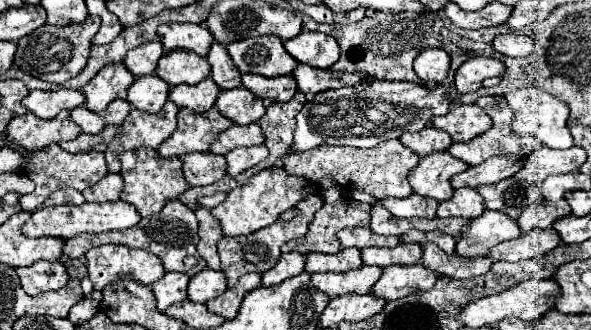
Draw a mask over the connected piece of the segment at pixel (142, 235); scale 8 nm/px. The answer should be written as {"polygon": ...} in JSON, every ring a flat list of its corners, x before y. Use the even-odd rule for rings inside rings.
{"polygon":[[172,199,170,203,166,203,166,207,158,213,158,215,150,215,140,219,138,225,126,229,126,231,108,231,102,235,76,235,74,239,64,239,64,255,66,257,82,257,86,255,88,249,104,245,104,243,114,243,114,245,126,245,126,247,134,247,134,249,146,249,154,255,158,255,164,263,166,271,180,271,194,277,196,273,200,273,206,263,200,259,198,251,196,251,196,243,198,243,198,219,194,215,194,211,190,207,186,207,184,203,180,203,178,199],[186,257,194,257,196,265,194,267,186,267,184,259]]}

